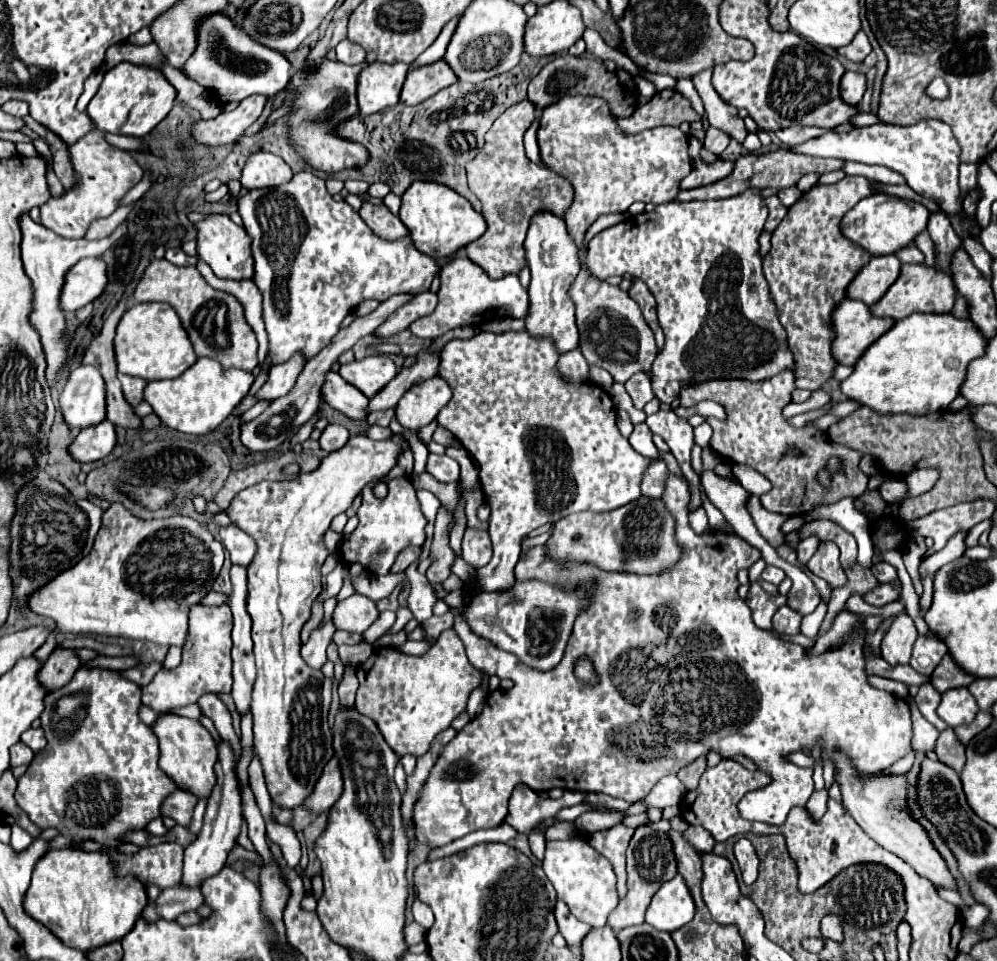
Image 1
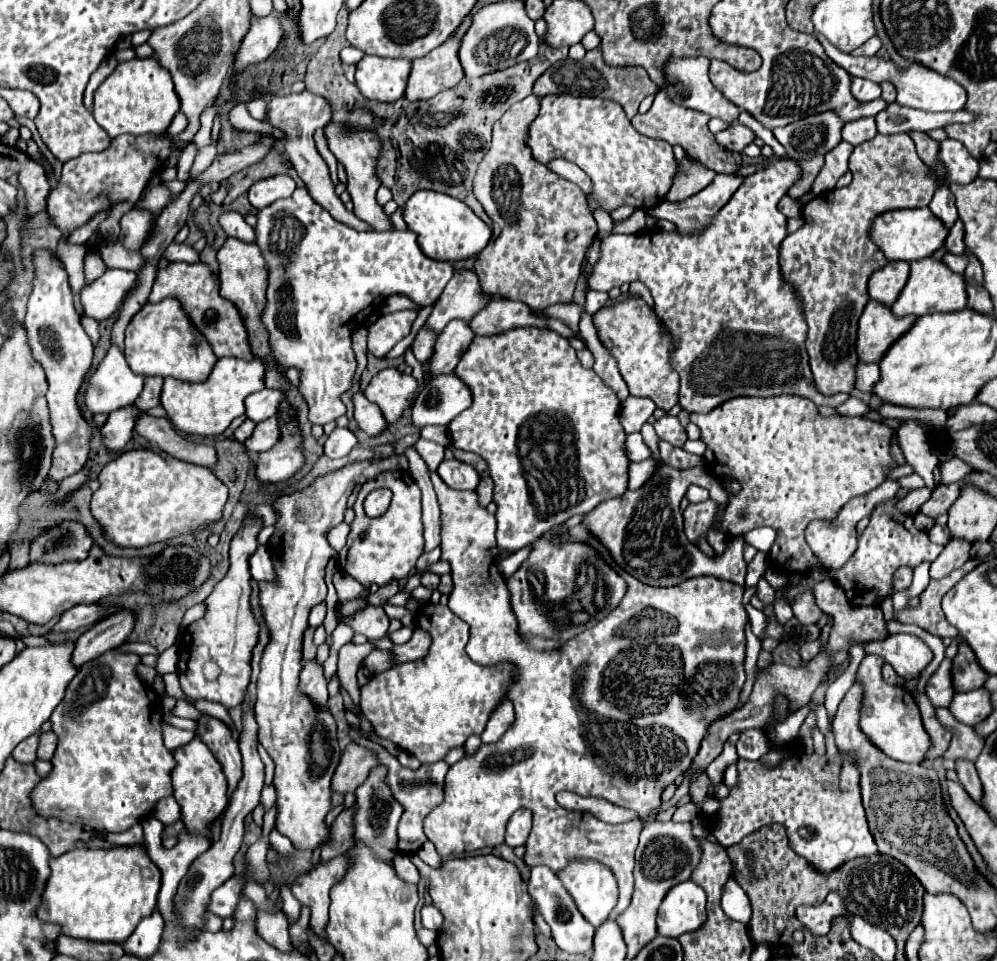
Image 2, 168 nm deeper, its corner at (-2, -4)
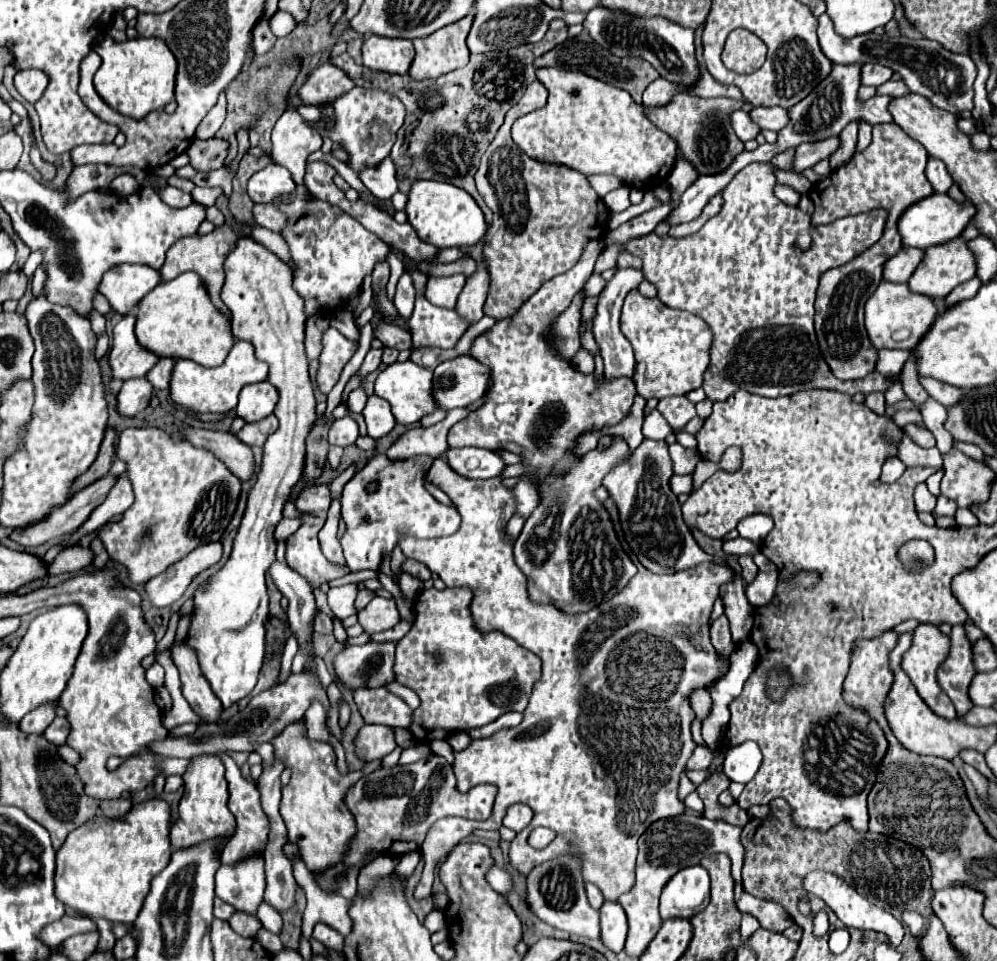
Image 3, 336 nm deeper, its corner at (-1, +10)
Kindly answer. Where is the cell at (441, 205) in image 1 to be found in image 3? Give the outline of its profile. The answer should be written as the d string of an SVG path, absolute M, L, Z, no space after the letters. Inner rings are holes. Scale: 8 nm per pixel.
M417 180L411 186L405 212L409 216L409 224L417 230L419 238L423 238L423 242L433 246L439 246L439 244L443 244L443 248L451 244L457 244L457 248L473 246L487 232L487 224L477 202L465 190L447 182Z

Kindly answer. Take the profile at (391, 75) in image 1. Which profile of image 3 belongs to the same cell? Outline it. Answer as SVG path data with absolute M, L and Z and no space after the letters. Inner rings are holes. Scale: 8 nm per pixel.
M369 36L363 40L363 64L371 70L407 74L415 56L411 40Z

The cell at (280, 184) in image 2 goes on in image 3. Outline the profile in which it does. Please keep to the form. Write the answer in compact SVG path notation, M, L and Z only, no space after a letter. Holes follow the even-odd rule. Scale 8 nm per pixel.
M267 164L249 178L249 198L255 204L271 204L279 196L289 196L295 188L291 172L279 164Z

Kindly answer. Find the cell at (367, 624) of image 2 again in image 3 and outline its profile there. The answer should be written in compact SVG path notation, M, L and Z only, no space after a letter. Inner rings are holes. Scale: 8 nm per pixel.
M373 598L361 612L359 624L365 628L367 634L383 632L393 628L399 622L399 612L393 600L387 598Z

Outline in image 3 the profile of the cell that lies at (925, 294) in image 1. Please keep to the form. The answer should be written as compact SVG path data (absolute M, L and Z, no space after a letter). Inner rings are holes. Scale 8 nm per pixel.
M963 236L939 244L939 246L931 246L925 250L925 258L919 264L919 268L913 272L913 276L909 278L909 288L917 294L925 294L929 298L933 298L935 302L941 302L955 286L959 286L961 282L967 282L975 276L977 266L975 266L975 254L971 254L967 240Z

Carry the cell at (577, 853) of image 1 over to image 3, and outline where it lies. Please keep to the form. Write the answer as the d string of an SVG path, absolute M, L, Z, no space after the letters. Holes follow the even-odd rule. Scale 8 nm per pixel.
M587 884L587 896L589 896L589 902L591 902L591 906L593 906L595 910L599 910L601 904L605 902L601 890L599 890L595 884Z

